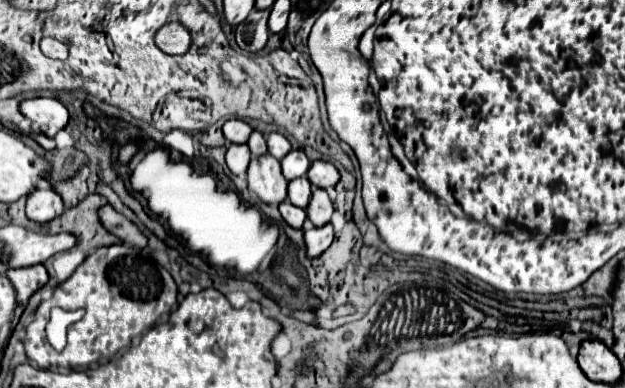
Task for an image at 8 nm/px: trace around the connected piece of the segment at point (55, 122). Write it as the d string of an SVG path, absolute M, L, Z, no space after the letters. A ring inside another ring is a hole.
M38 97L38 99L26 99L20 103L20 111L32 119L34 131L40 131L48 137L54 137L58 131L62 131L68 125L68 109L58 99Z

